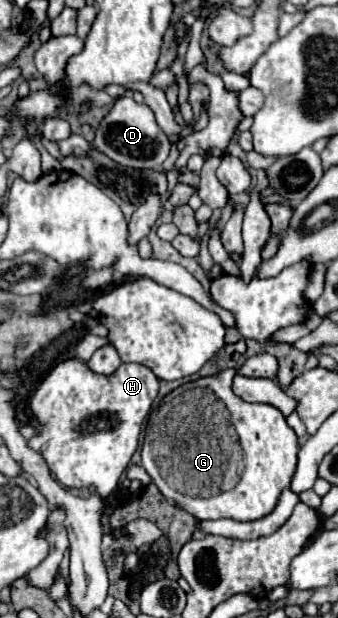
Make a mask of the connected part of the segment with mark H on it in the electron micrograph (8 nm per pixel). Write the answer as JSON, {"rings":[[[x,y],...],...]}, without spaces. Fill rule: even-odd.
{"rings":[[[75,357],[65,359],[31,395],[29,409],[39,425],[29,447],[45,457],[51,473],[67,489],[95,487],[101,497],[107,497],[117,489],[121,473],[139,447],[141,425],[157,393],[159,379],[149,367],[121,363],[115,373],[99,375]]]}

